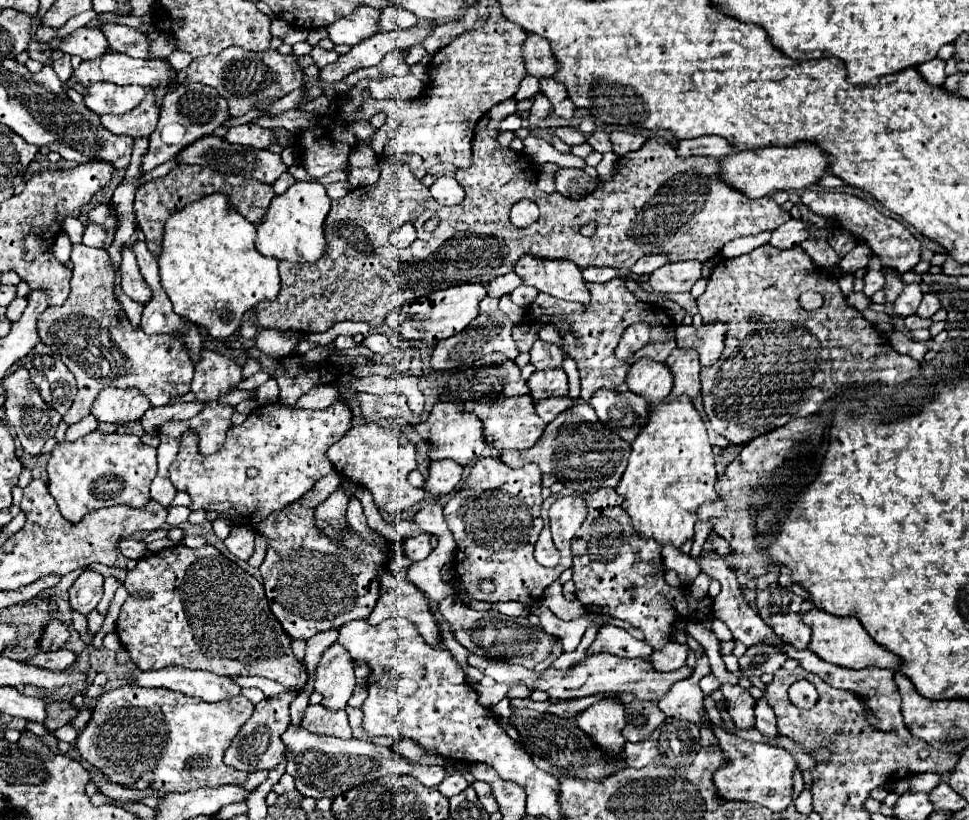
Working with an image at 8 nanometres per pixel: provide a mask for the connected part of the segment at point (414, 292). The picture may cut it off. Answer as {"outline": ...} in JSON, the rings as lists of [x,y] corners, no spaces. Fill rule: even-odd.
{"outline":[[[514,97],[503,101],[488,111],[487,115],[490,117],[490,123],[484,127],[484,129],[478,129],[474,133],[474,143],[472,143],[472,165],[468,169],[458,169],[455,178],[462,185],[466,197],[462,203],[458,205],[452,205],[452,207],[442,207],[438,203],[434,203],[428,187],[424,187],[424,183],[420,179],[416,179],[408,167],[408,163],[390,163],[390,161],[382,161],[378,163],[380,165],[380,179],[378,183],[374,185],[368,185],[368,187],[356,187],[352,189],[346,197],[338,199],[338,201],[332,201],[332,209],[326,217],[326,223],[324,223],[324,235],[326,235],[326,255],[322,255],[322,259],[318,259],[318,263],[290,263],[290,261],[280,261],[280,279],[282,279],[282,287],[280,287],[280,293],[274,301],[262,301],[258,303],[258,307],[254,309],[256,311],[256,317],[258,317],[258,323],[262,327],[274,327],[274,329],[294,329],[294,331],[300,331],[300,333],[322,333],[322,331],[328,331],[334,323],[340,323],[340,321],[368,321],[372,327],[378,327],[390,311],[394,311],[398,305],[410,301],[410,299],[416,299],[416,297],[424,297],[424,295],[430,295],[434,293],[436,289],[446,289],[450,285],[456,285],[456,283],[488,283],[488,279],[494,279],[498,275],[504,275],[504,273],[510,273],[514,271],[514,265],[516,261],[520,259],[520,255],[524,253],[532,253],[536,257],[546,257],[546,259],[570,259],[574,261],[578,267],[590,267],[590,265],[598,265],[598,267],[614,267],[614,269],[630,269],[642,255],[646,253],[668,253],[670,255],[670,261],[684,261],[684,259],[698,259],[698,261],[708,261],[712,259],[714,255],[720,253],[720,249],[736,239],[736,237],[746,237],[746,235],[756,235],[756,233],[762,233],[762,231],[774,231],[778,225],[786,223],[790,219],[790,215],[772,199],[772,197],[760,197],[760,199],[750,199],[746,197],[742,191],[738,193],[738,189],[732,189],[722,177],[720,177],[720,161],[716,159],[710,159],[710,157],[690,157],[690,159],[682,159],[678,157],[676,153],[676,147],[666,141],[664,137],[650,137],[642,149],[638,151],[630,151],[630,155],[624,155],[618,158],[616,163],[616,174],[610,181],[610,183],[598,183],[598,187],[590,193],[590,195],[584,195],[582,199],[572,199],[572,197],[564,197],[564,195],[558,195],[558,193],[544,193],[538,189],[536,181],[538,181],[538,173],[536,173],[536,167],[532,171],[532,163],[528,163],[526,155],[518,153],[518,151],[512,151],[508,147],[502,147],[498,143],[498,125],[500,121],[507,116],[516,113],[516,99]],[[518,199],[532,199],[538,207],[540,207],[540,219],[536,223],[532,223],[530,227],[526,229],[518,229],[510,223],[510,207],[518,201]],[[432,215],[438,215],[440,217],[440,225],[436,227],[434,233],[426,233],[422,227],[424,223],[432,217]],[[404,223],[412,223],[416,227],[416,241],[414,245],[406,247],[406,249],[398,249],[390,243],[390,235],[394,229],[398,229],[400,225]],[[588,223],[596,223],[596,233],[592,237],[584,237],[580,233],[582,225],[588,225]]]}

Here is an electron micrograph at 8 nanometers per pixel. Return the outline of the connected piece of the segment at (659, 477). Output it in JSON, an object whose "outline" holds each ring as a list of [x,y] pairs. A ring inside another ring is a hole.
{"outline":[[[682,395],[678,399],[664,399],[662,403],[652,403],[650,417],[646,425],[640,429],[638,437],[632,441],[628,467],[616,487],[616,491],[624,497],[622,509],[630,515],[632,527],[642,537],[652,537],[660,545],[672,543],[680,547],[686,539],[692,539],[694,535],[698,505],[702,505],[704,501],[718,499],[714,491],[714,481],[716,481],[716,469],[714,469],[712,445],[708,441],[704,421],[700,413],[694,409],[692,401],[686,399],[686,395]]]}

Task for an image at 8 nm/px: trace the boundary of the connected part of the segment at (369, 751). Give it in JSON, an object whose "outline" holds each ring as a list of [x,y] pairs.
{"outline":[[[288,727],[282,735],[282,741],[290,749],[290,759],[286,763],[286,773],[294,777],[296,789],[314,799],[322,797],[338,797],[344,791],[350,791],[356,785],[362,785],[366,781],[374,781],[386,775],[394,773],[408,773],[414,775],[420,783],[426,787],[436,787],[444,777],[446,771],[440,765],[420,765],[420,763],[410,763],[402,759],[392,747],[380,747],[368,741],[360,739],[336,739],[336,737],[326,737],[326,735],[314,735],[308,733],[304,727]]]}

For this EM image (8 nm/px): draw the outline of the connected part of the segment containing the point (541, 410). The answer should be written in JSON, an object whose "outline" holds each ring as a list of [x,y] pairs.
{"outline":[[[562,397],[562,399],[540,399],[540,401],[534,401],[534,409],[536,413],[546,421],[550,423],[554,419],[554,415],[562,413],[564,409],[570,407],[570,397]]]}

